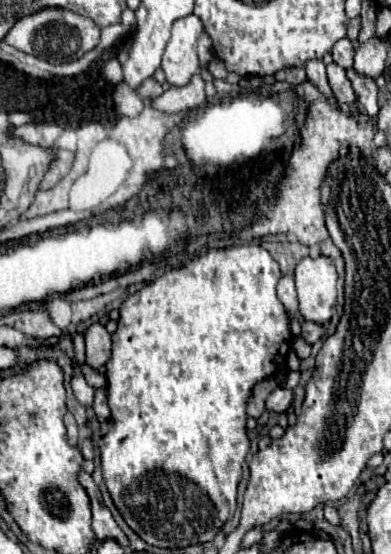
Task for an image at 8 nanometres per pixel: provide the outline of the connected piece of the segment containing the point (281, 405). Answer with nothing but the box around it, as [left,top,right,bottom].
[265,387,293,413]

